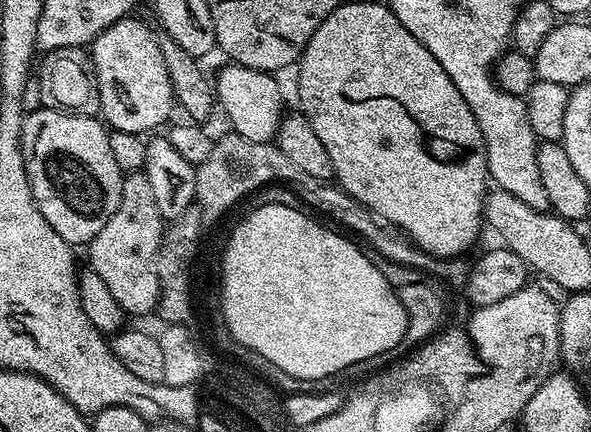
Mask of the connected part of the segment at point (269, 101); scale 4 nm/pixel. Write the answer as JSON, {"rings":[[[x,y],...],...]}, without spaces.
{"rings":[[[224,64],[220,75],[214,78],[215,101],[219,109],[224,109],[233,131],[246,140],[255,142],[272,142],[280,130],[280,120],[286,113],[284,94],[275,82],[271,73],[262,70],[251,70],[245,66]]]}

